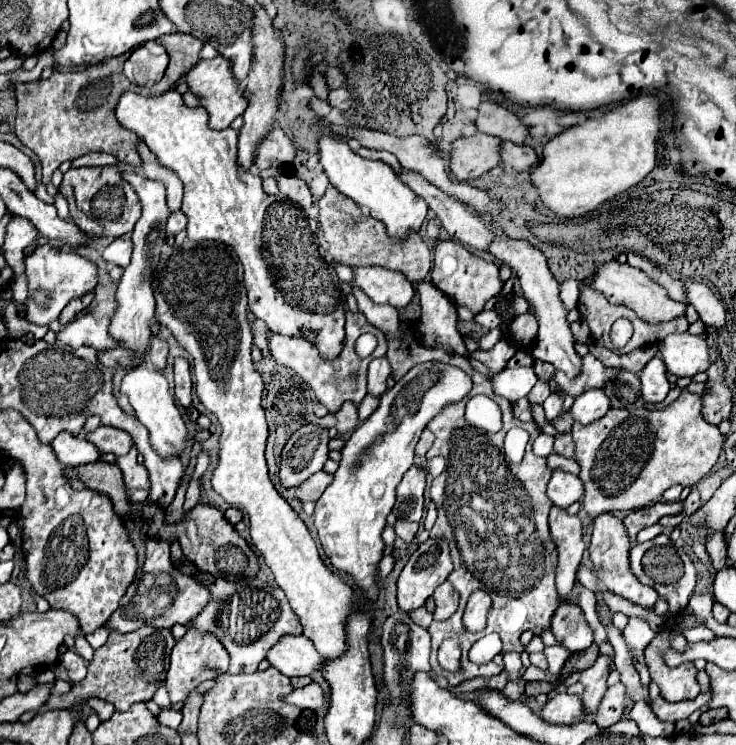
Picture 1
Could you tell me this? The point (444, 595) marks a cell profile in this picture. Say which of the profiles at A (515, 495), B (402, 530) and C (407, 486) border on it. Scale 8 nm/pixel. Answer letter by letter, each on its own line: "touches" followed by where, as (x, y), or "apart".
A: touches (458, 602)
B: apart
C: apart

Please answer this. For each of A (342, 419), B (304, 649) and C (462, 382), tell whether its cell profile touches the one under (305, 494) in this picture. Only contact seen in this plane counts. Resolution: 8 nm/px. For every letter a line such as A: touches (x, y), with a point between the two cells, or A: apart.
A: apart
B: apart
C: touches (325, 489)

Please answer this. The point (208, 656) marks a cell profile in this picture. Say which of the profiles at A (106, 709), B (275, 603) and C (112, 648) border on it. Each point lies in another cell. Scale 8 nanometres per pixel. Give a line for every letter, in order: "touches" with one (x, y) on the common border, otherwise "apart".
A: apart
B: touches (217, 639)
C: touches (169, 663)

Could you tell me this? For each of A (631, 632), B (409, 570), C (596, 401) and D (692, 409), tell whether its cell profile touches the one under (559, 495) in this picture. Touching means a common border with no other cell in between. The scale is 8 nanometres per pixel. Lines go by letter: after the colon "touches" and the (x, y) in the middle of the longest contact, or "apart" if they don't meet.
A: apart
B: apart
C: apart
D: touches (582, 484)

